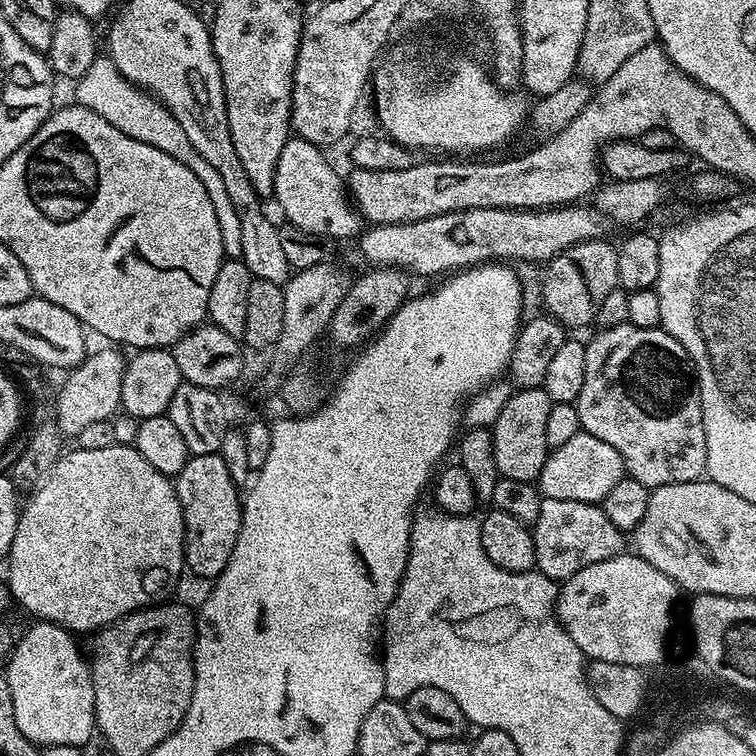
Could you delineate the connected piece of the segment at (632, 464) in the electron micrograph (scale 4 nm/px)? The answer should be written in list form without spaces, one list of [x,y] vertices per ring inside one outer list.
[[[618,324],[609,328],[600,328],[597,336],[585,343],[586,350],[586,378],[582,378],[582,390],[574,401],[578,410],[580,427],[585,432],[594,434],[594,438],[602,438],[618,450],[618,454],[624,463],[624,471],[627,475],[633,476],[638,482],[642,482],[649,490],[658,486],[670,486],[674,482],[690,482],[699,480],[706,472],[706,430],[702,422],[702,402],[700,392],[696,388],[696,373],[692,366],[692,359],[686,354],[682,342],[674,338],[663,328],[647,328],[646,326],[634,326],[633,324]]]

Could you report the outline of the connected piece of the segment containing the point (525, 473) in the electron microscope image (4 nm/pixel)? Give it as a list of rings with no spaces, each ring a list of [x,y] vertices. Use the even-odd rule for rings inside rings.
[[[543,387],[521,388],[513,391],[508,400],[502,406],[498,418],[491,421],[490,431],[494,442],[494,462],[498,466],[503,478],[514,478],[514,482],[536,482],[542,474],[542,466],[549,454],[549,446],[546,442],[546,418],[552,409],[550,394],[546,394]]]

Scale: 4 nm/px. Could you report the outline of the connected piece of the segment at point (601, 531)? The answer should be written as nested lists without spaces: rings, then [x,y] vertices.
[[[566,498],[544,499],[542,510],[538,510],[538,518],[532,528],[532,537],[536,547],[536,568],[544,576],[557,582],[568,580],[586,566],[594,566],[594,562],[606,562],[606,558],[614,558],[625,551],[625,533],[620,532],[618,526],[614,526],[614,522],[610,522],[610,518],[606,518],[600,504],[574,502]]]

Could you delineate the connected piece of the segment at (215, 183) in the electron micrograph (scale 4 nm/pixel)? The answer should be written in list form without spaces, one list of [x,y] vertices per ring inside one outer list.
[[[97,55],[92,65],[75,81],[76,96],[75,103],[81,104],[83,108],[94,110],[94,114],[102,114],[110,126],[118,126],[122,134],[134,138],[138,142],[146,142],[146,146],[154,146],[162,150],[162,154],[170,154],[178,162],[182,162],[206,186],[206,194],[210,202],[214,204],[214,214],[218,216],[218,230],[222,230],[222,246],[224,255],[228,258],[240,256],[242,246],[242,230],[240,222],[234,210],[234,204],[226,196],[225,183],[222,177],[214,170],[210,163],[206,162],[194,145],[186,138],[186,133],[179,125],[178,119],[170,112],[162,101],[156,99],[152,93],[147,92],[136,84],[132,84],[119,72],[114,62],[107,55]]]

